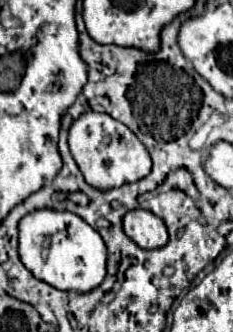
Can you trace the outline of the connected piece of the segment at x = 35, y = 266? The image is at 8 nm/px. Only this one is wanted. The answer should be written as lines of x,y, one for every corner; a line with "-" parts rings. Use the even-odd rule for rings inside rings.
36,210
26,214
20,224
20,260
22,264
46,284
60,290
90,292
106,278
108,250
102,236
72,212

